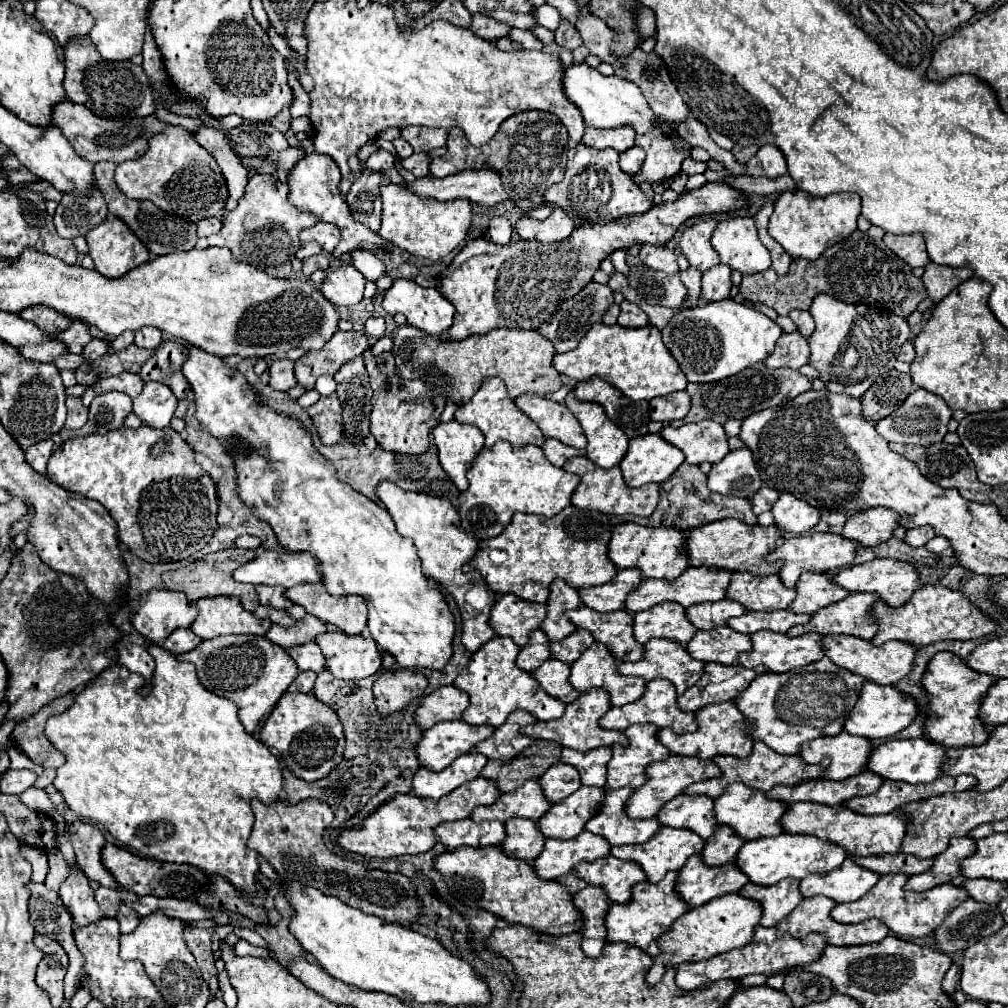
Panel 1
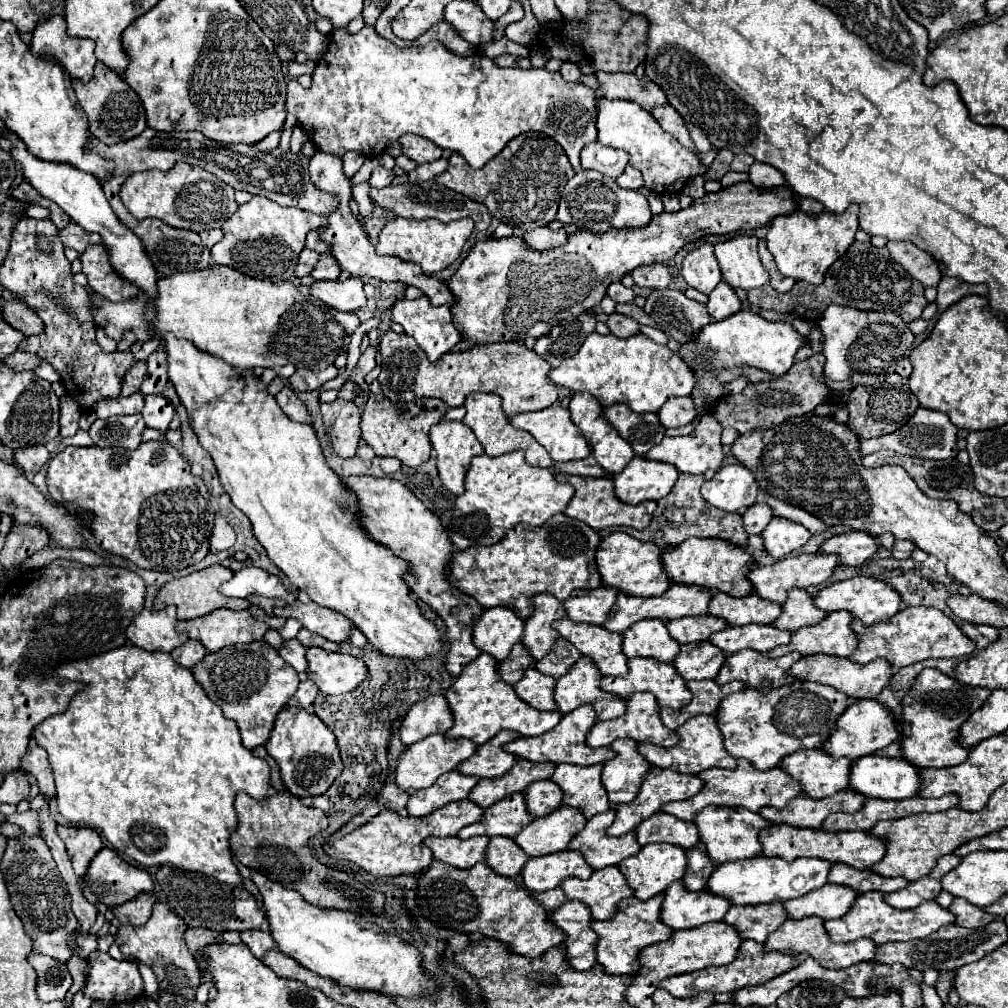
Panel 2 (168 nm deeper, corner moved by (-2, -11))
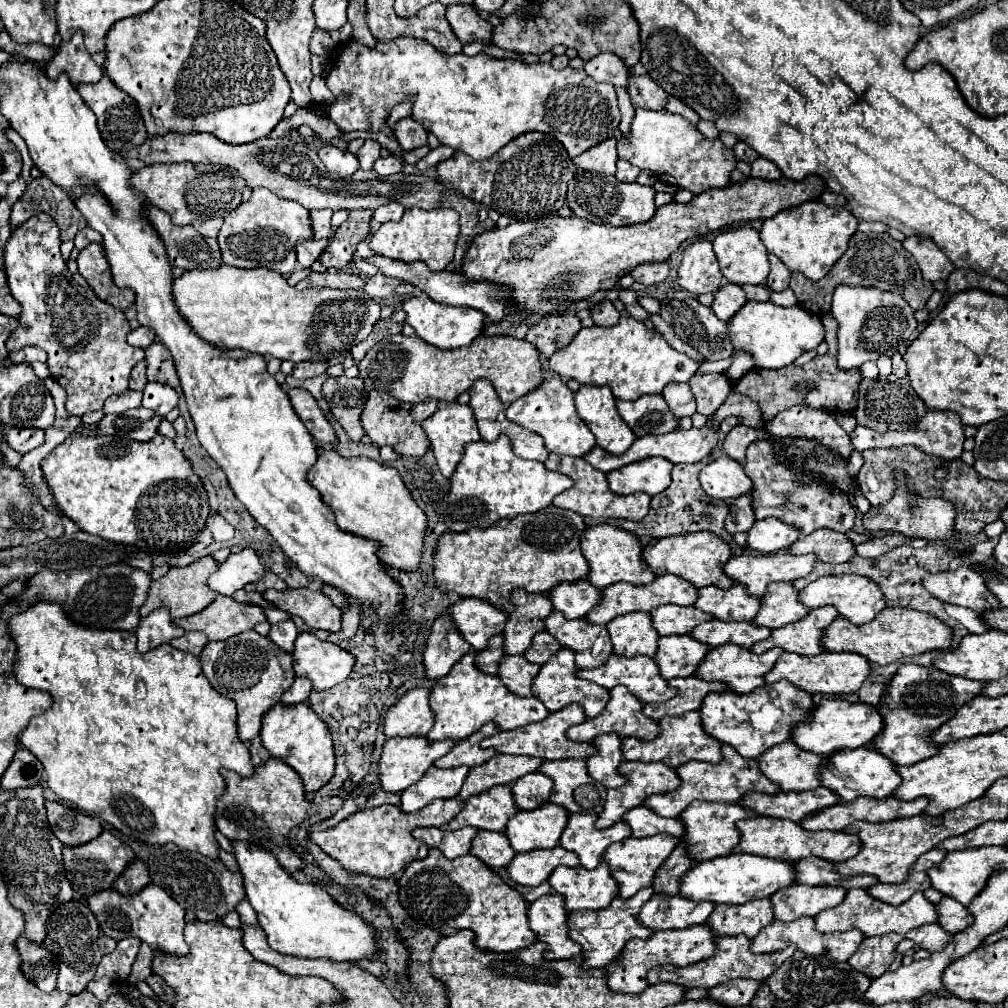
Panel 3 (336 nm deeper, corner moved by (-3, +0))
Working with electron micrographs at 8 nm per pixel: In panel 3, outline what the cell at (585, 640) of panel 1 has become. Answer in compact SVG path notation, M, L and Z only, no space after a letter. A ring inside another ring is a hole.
M542 631L534 637L532 641L532 647L524 653L524 657L530 661L530 663L538 663L538 665L544 665L556 651L560 651L560 643L556 643L556 637L548 631Z

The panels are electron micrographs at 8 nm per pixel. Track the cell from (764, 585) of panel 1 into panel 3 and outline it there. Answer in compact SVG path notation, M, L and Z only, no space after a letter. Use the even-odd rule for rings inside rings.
M736 583L726 591L710 585L698 589L694 607L714 615L720 621L752 621L756 611L760 611L760 599L748 595L748 589L742 583Z

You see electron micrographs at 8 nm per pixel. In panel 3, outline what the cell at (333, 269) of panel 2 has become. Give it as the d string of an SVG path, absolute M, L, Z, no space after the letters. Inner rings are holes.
M370 209L350 211L348 221L344 221L336 229L334 237L330 239L328 247L322 251L318 261L328 269L344 269L350 263L356 245L370 233L370 221L372 221ZM356 221L360 221L360 225Z

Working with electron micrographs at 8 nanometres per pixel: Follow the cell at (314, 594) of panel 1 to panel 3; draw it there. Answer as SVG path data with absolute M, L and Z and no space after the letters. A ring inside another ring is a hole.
M286 589L286 591L264 591L264 599L274 603L278 609L298 615L308 627L340 631L342 611L322 593L310 589Z

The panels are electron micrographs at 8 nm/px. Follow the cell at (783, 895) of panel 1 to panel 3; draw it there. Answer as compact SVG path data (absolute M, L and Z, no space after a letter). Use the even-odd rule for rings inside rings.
M758 899L752 903L744 903L740 907L736 905L716 905L712 915L708 917L708 925L718 935L746 935L756 937L762 927L774 921L772 901L770 899Z

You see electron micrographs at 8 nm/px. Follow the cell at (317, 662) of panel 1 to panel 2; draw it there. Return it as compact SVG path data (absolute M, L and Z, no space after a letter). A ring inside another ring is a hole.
M295 638L283 642L283 646L279 648L279 656L281 656L287 664L291 664L291 666L299 672L299 676L305 676L305 672L307 672L305 646L301 646Z

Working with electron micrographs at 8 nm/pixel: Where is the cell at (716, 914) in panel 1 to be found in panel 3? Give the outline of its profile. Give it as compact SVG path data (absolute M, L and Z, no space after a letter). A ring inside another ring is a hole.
M704 923L704 927L686 927L684 931L656 931L648 939L630 939L622 951L622 955L616 959L616 963L608 965L608 987L616 993L628 993L638 995L648 987L646 973L654 967L662 965L676 965L686 967L692 963L698 963L702 959L708 959L716 953L716 933Z

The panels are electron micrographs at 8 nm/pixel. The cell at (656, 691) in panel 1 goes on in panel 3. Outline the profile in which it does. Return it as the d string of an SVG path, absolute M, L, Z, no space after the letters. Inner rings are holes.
M614 687L610 691L608 707L594 719L586 719L580 725L568 729L572 741L592 741L602 733L618 733L622 737L638 737L652 741L660 735L660 725L642 713L642 703L626 687Z

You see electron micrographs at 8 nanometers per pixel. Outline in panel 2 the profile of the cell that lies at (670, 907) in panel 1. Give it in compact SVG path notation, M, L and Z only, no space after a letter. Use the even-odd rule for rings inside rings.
M663 894L653 896L647 902L641 902L637 898L627 898L619 902L617 914L613 918L603 922L591 922L591 930L597 934L597 944L595 944L597 964L601 964L607 974L635 974L635 970L639 970L639 962L637 962L639 950L663 942L671 936L667 926L659 922L661 902L663 902Z

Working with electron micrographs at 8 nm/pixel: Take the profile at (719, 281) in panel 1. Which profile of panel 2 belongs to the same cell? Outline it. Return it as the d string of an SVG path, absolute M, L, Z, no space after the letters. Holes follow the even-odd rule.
M719 282L719 286L709 294L707 310L713 318L713 322L719 322L719 320L725 320L727 316L739 312L741 300L737 298L735 290L731 290L731 286L727 286L725 282Z

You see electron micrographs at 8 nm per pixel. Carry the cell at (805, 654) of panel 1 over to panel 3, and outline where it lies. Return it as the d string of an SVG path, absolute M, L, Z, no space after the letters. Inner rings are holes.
M726 643L724 647L714 647L712 653L708 653L708 657L704 657L704 661L700 663L696 675L700 679L706 679L706 681L724 681L736 693L752 693L754 689L764 685L764 675L774 667L776 659L782 653L784 653L782 649L770 649L762 655L756 655L750 649L736 647L734 643Z

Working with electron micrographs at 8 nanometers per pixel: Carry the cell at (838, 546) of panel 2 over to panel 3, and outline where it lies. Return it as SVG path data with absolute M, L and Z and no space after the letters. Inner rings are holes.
M820 529L808 537L800 537L788 551L794 555L814 553L820 561L828 563L844 563L856 555L854 543L848 539L846 533L828 529Z

